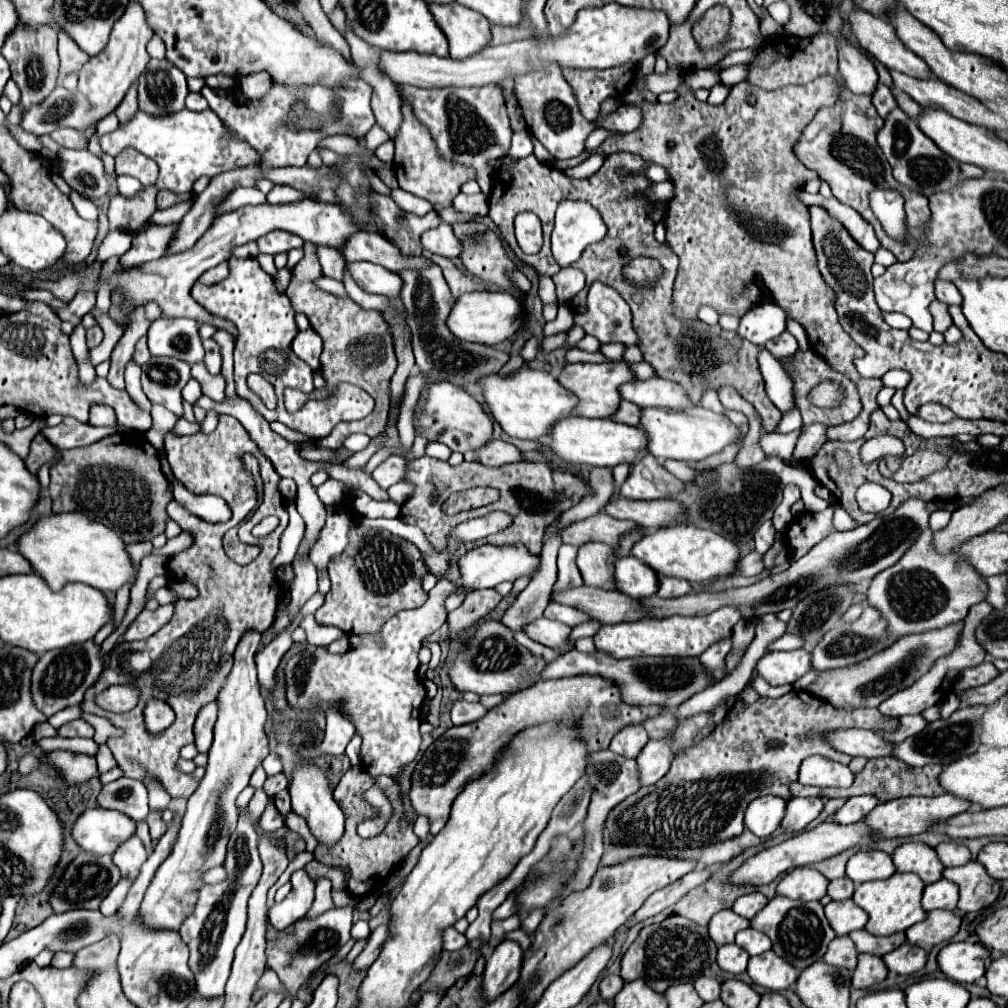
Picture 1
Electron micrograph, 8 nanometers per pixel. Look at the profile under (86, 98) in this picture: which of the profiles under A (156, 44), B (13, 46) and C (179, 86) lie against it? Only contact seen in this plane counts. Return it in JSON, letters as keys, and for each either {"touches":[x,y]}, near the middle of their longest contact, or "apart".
{"A":{"touches":[148,43]},"B":{"touches":[43,100]},"C":{"touches":[143,71]}}

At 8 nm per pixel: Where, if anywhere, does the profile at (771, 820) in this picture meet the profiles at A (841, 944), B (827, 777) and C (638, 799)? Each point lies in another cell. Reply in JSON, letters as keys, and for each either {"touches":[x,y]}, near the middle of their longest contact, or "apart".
{"A":"apart","B":"apart","C":{"touches":[755,798]}}

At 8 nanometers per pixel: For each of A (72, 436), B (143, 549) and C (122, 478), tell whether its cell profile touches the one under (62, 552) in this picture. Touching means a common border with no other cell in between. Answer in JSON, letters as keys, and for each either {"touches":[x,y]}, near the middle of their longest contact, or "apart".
{"A":"apart","B":{"touches":[130,556]},"C":{"touches":[93,520]}}

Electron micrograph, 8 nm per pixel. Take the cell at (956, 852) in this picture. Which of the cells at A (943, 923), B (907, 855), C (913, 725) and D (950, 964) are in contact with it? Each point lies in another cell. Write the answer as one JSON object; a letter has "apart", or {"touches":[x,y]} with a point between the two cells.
{"A":"apart","B":{"touches":[938,858]},"C":"apart","D":"apart"}

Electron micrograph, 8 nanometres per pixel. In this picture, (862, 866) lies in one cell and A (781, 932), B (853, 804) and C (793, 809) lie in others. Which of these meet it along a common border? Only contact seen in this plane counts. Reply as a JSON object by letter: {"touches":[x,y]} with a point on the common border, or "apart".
{"A":"apart","B":"apart","C":"apart"}

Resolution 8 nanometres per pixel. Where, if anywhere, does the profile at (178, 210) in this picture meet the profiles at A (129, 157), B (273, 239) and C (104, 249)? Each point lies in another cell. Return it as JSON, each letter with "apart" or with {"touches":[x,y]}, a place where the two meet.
{"A":"apart","B":"apart","C":"apart"}

